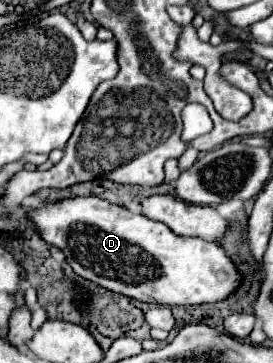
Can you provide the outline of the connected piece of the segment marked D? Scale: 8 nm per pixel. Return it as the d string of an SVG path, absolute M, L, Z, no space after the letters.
M94 196L70 198L70 200L56 202L56 204L44 204L42 208L34 210L30 218L36 224L40 236L48 244L58 246L66 254L68 264L78 276L110 292L118 292L122 296L136 298L140 302L156 302L156 304L166 304L166 306L212 304L212 302L220 302L232 296L242 282L242 276L236 264L232 262L232 258L226 254L226 250L218 242L176 236L162 222L144 218L142 214L134 214L102 198L94 198Z

